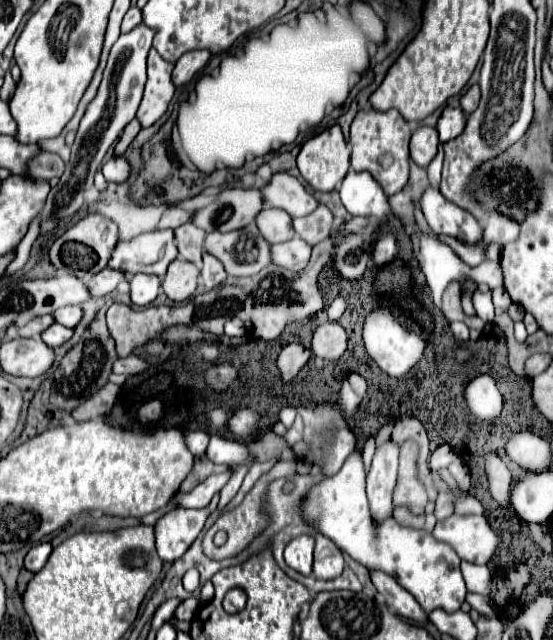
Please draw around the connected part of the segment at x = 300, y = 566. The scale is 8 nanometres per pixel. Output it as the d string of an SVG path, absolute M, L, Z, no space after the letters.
M300 535L300 537L294 537L286 545L284 559L298 573L310 575L312 573L312 551L314 551L314 537L312 535Z

